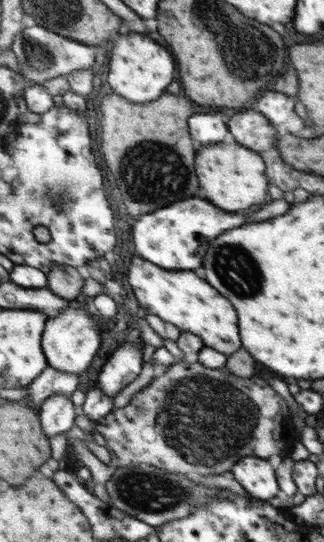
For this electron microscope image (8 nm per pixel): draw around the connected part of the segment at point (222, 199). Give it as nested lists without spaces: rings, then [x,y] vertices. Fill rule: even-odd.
[[[234,137],[229,141],[199,149],[199,183],[203,183],[205,199],[211,199],[225,211],[240,212],[265,204],[270,180],[266,163],[259,153],[240,145]]]

